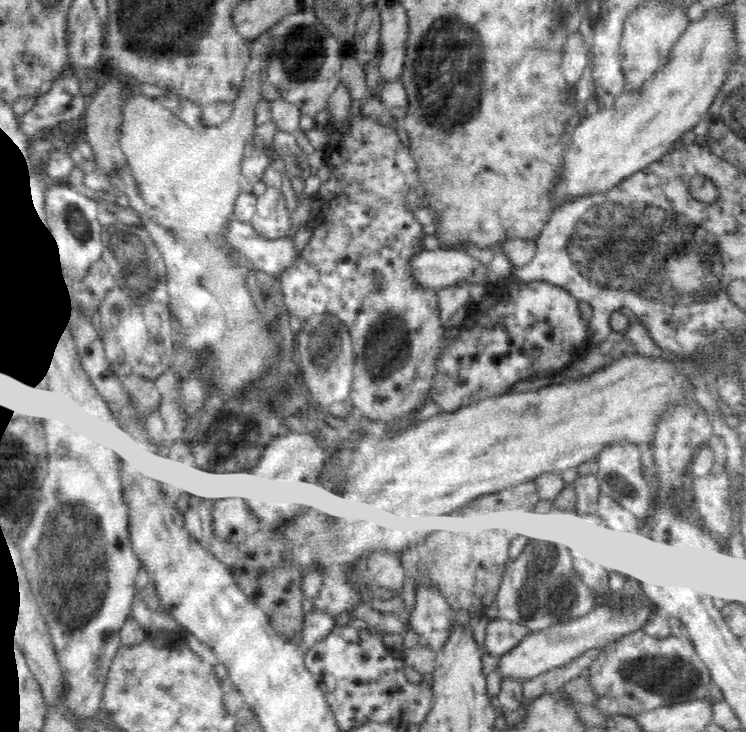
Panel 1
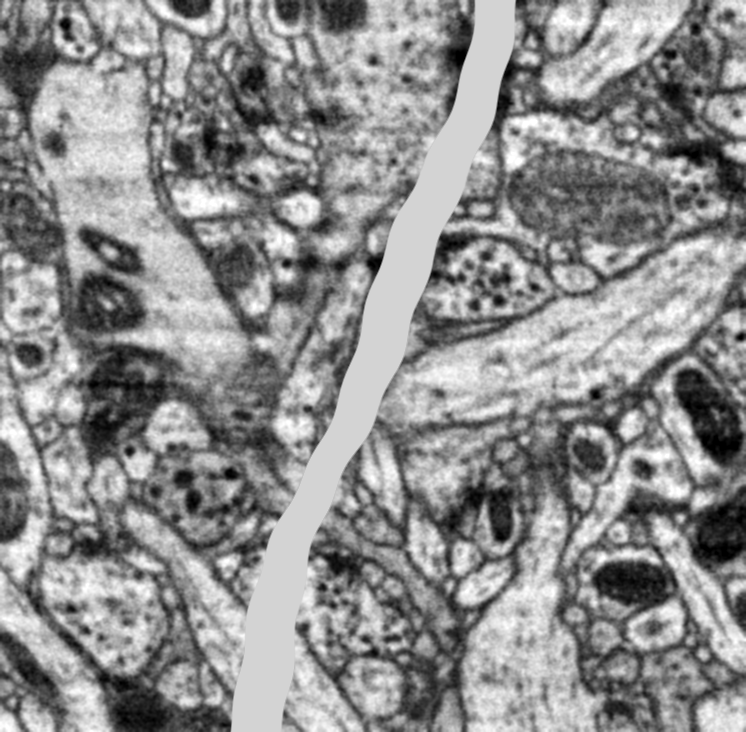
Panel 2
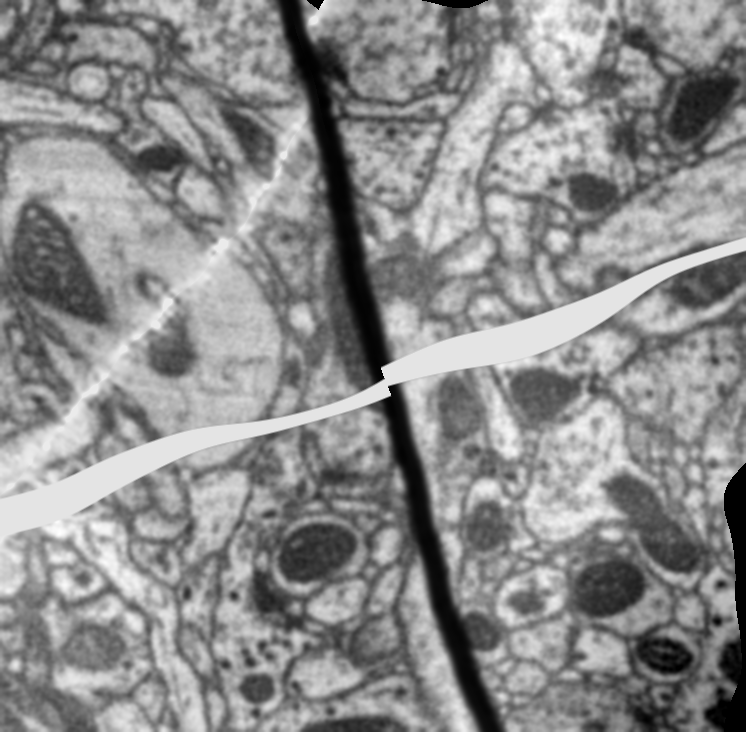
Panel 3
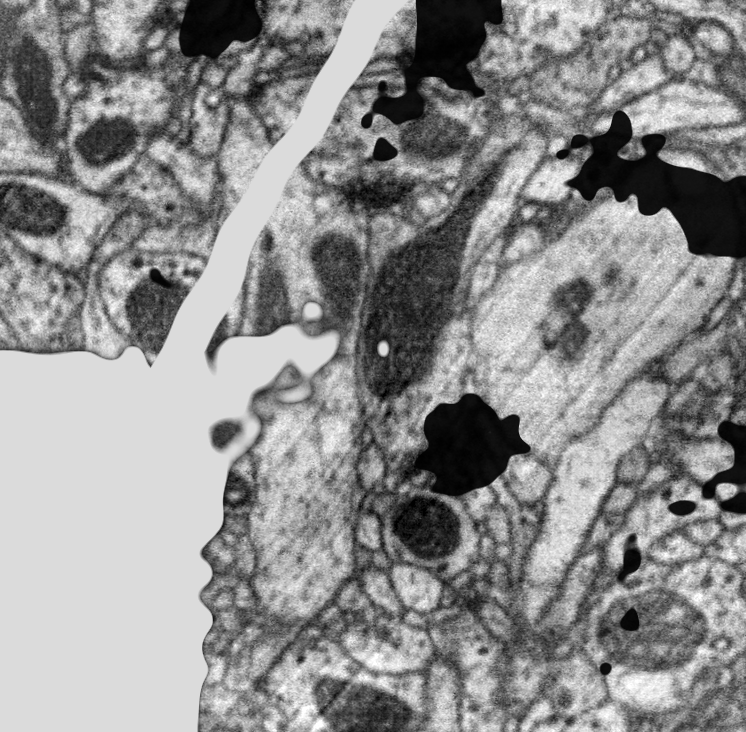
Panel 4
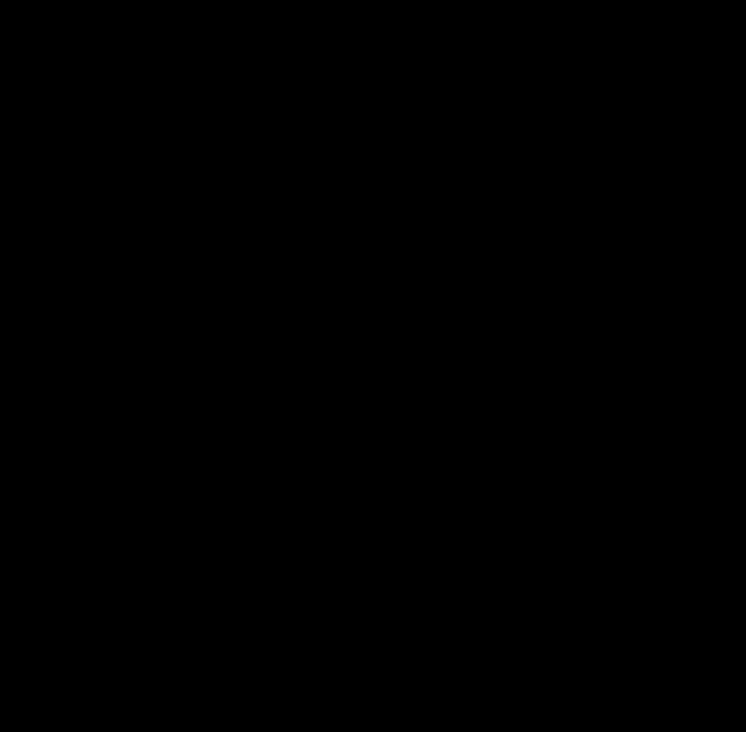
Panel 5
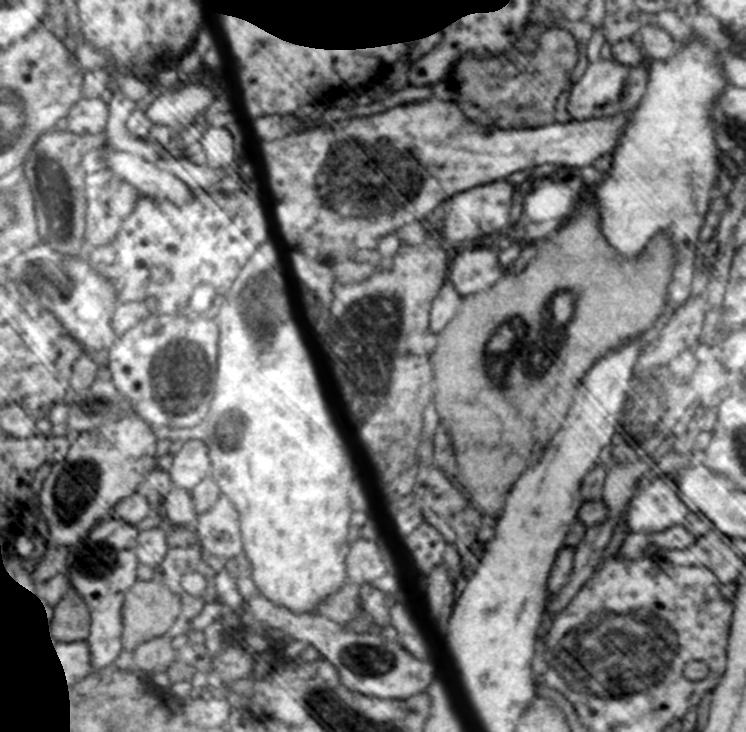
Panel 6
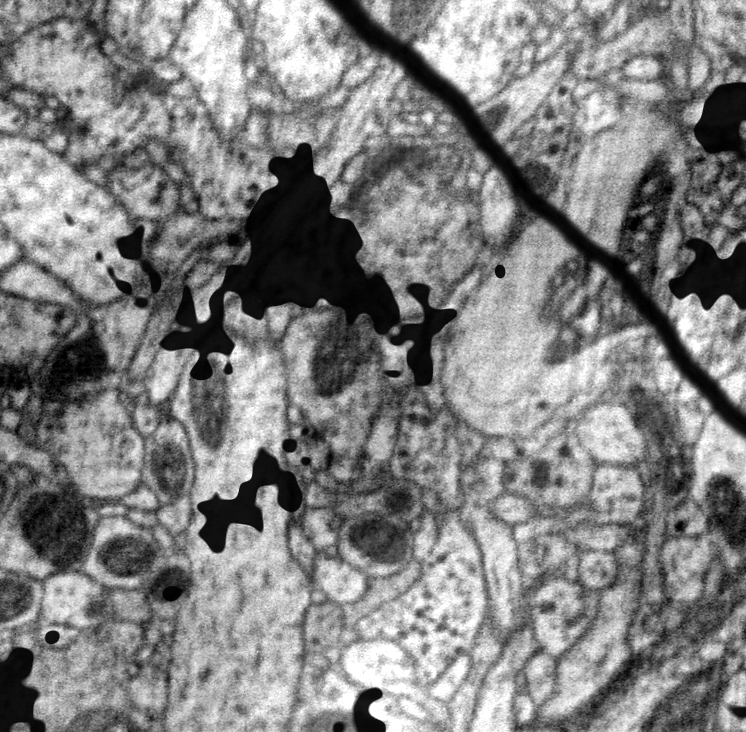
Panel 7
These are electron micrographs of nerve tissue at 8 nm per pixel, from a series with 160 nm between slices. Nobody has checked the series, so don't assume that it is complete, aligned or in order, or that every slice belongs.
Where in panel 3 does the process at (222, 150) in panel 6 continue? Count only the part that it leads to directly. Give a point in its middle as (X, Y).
(508, 217)

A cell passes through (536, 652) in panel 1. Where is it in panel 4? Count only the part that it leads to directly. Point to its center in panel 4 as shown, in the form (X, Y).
(418, 590)

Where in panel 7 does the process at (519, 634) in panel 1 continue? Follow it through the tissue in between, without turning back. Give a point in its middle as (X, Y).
(320, 525)

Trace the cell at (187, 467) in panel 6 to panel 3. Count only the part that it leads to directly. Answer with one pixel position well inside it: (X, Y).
(504, 430)

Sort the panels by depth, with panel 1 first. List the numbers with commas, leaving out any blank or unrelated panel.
1, 2, 7, 3, 4, 6

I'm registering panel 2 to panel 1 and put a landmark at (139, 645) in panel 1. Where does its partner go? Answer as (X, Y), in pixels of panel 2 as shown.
(71, 566)

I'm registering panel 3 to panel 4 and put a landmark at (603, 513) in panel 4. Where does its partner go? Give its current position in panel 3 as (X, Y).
(144, 525)

